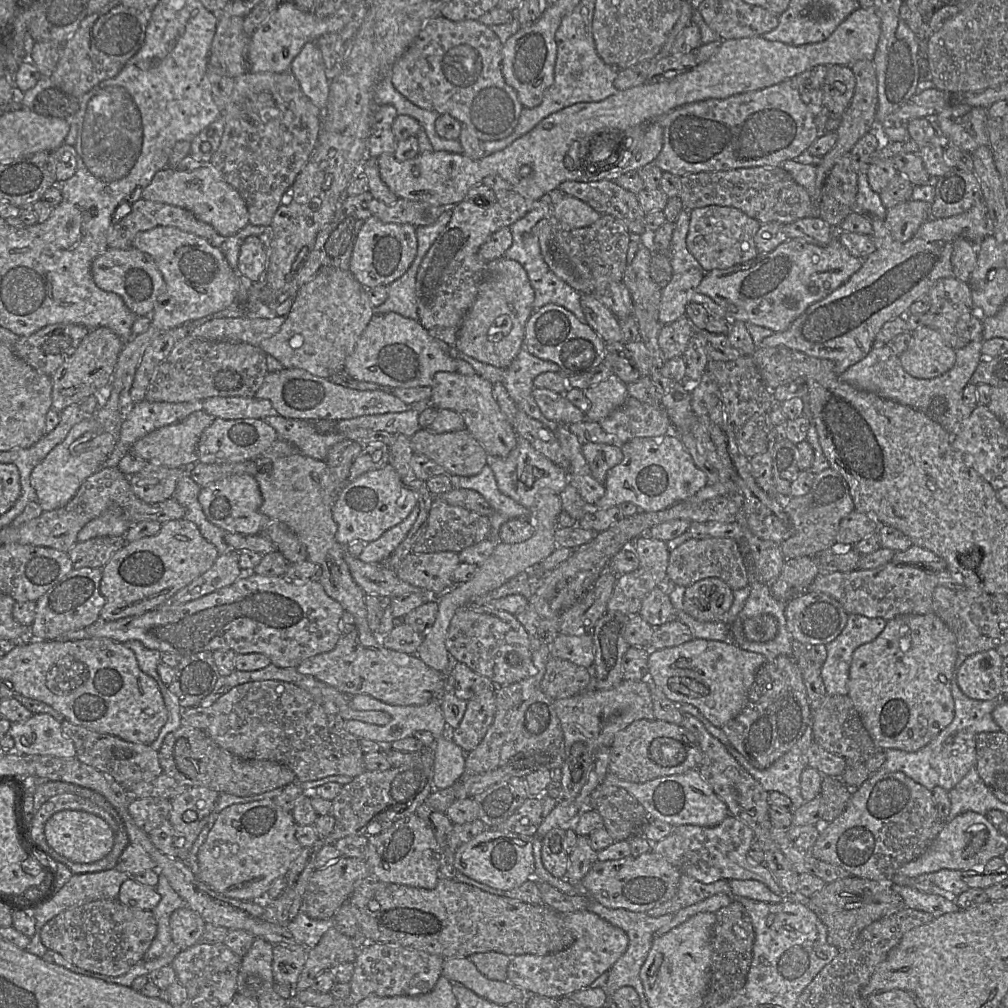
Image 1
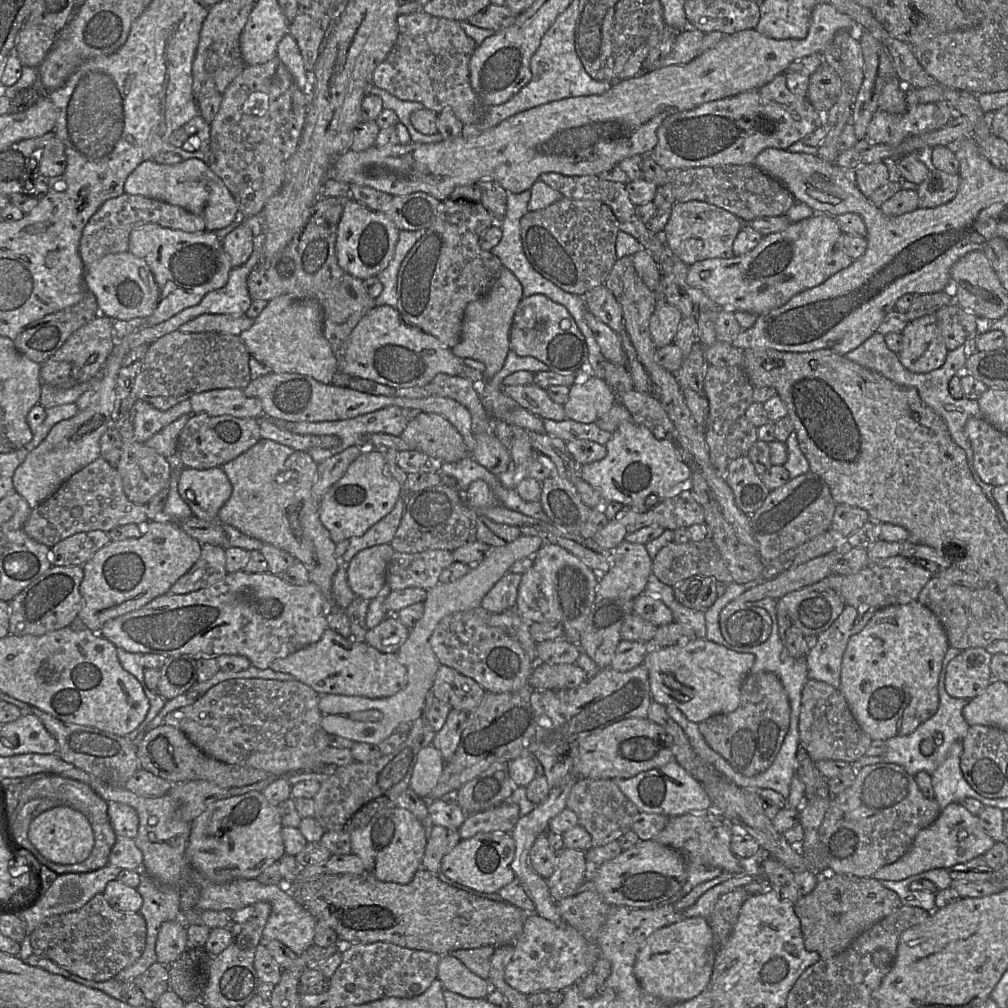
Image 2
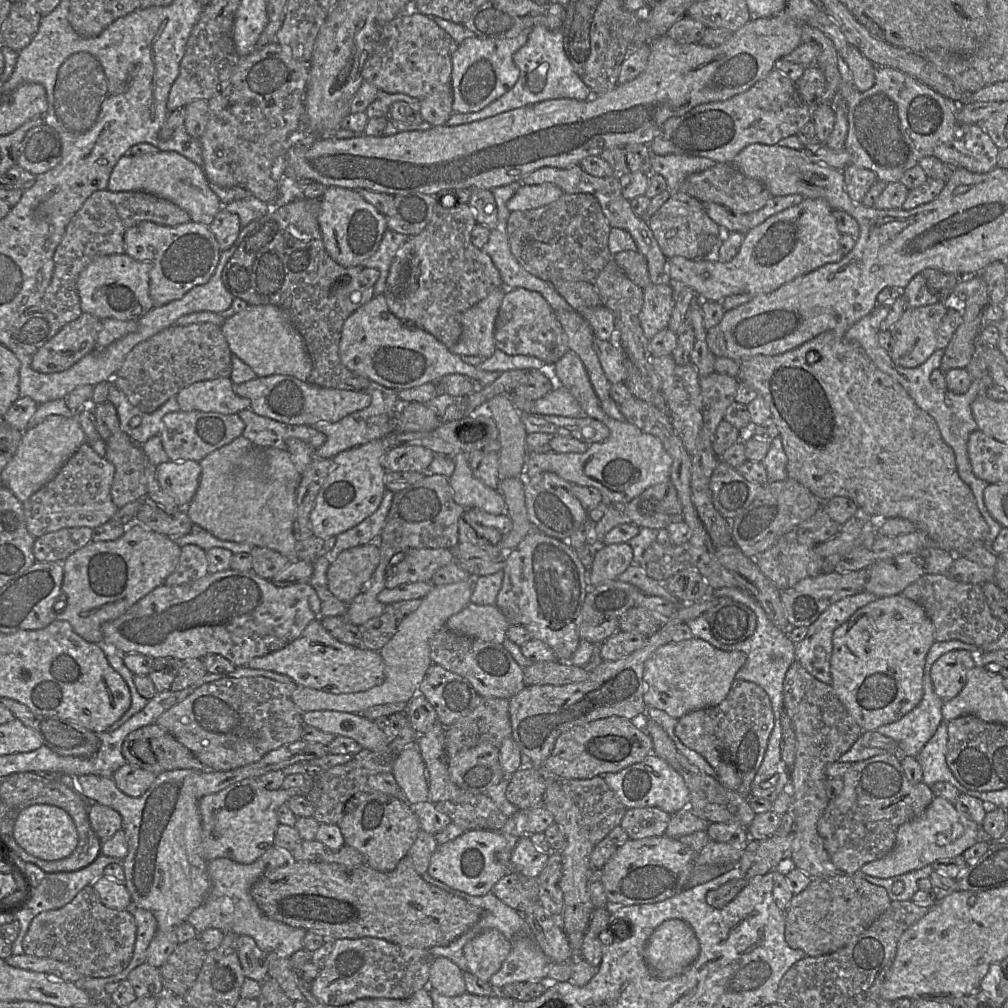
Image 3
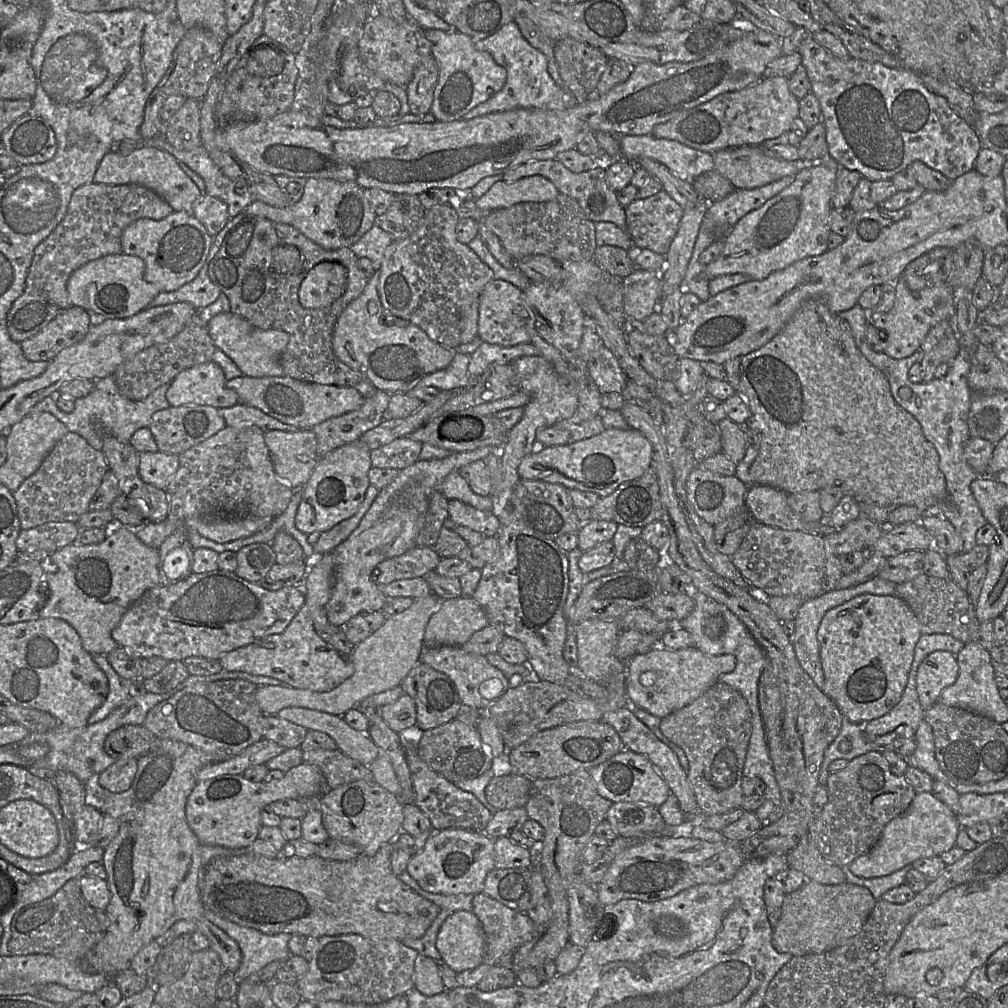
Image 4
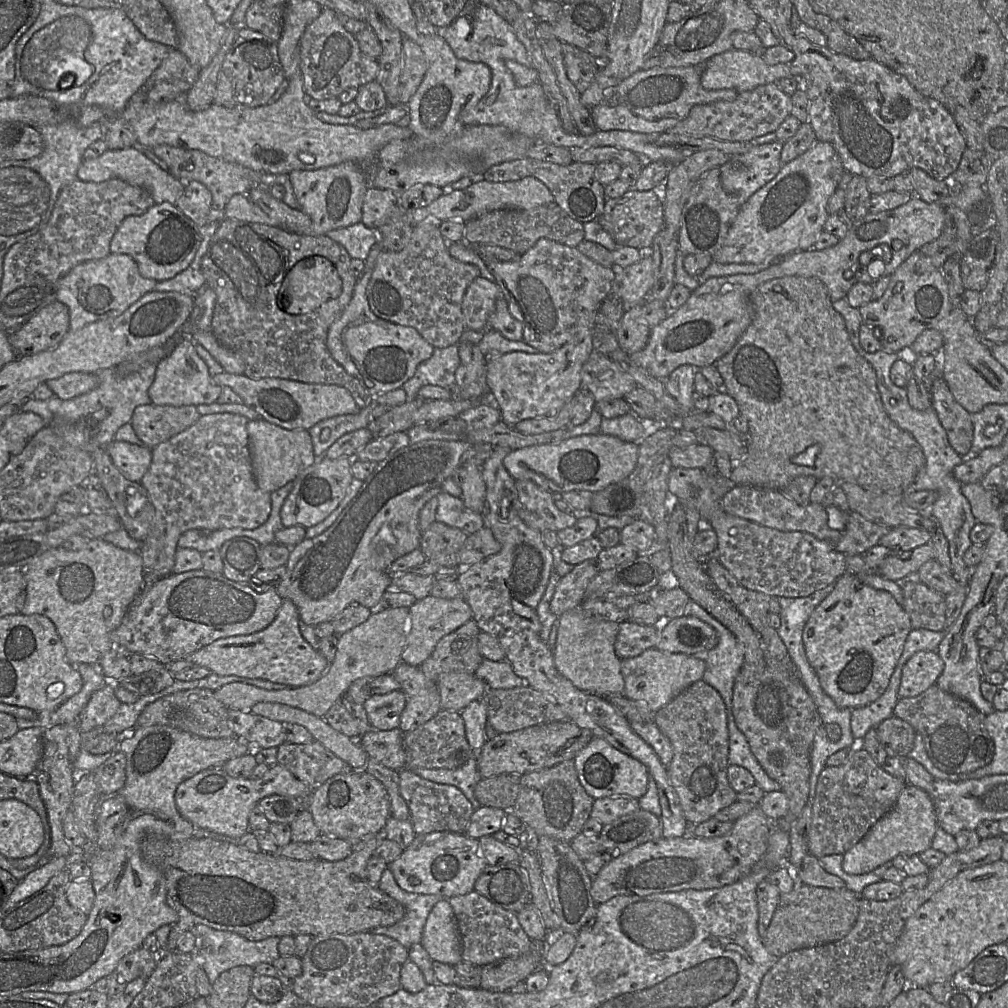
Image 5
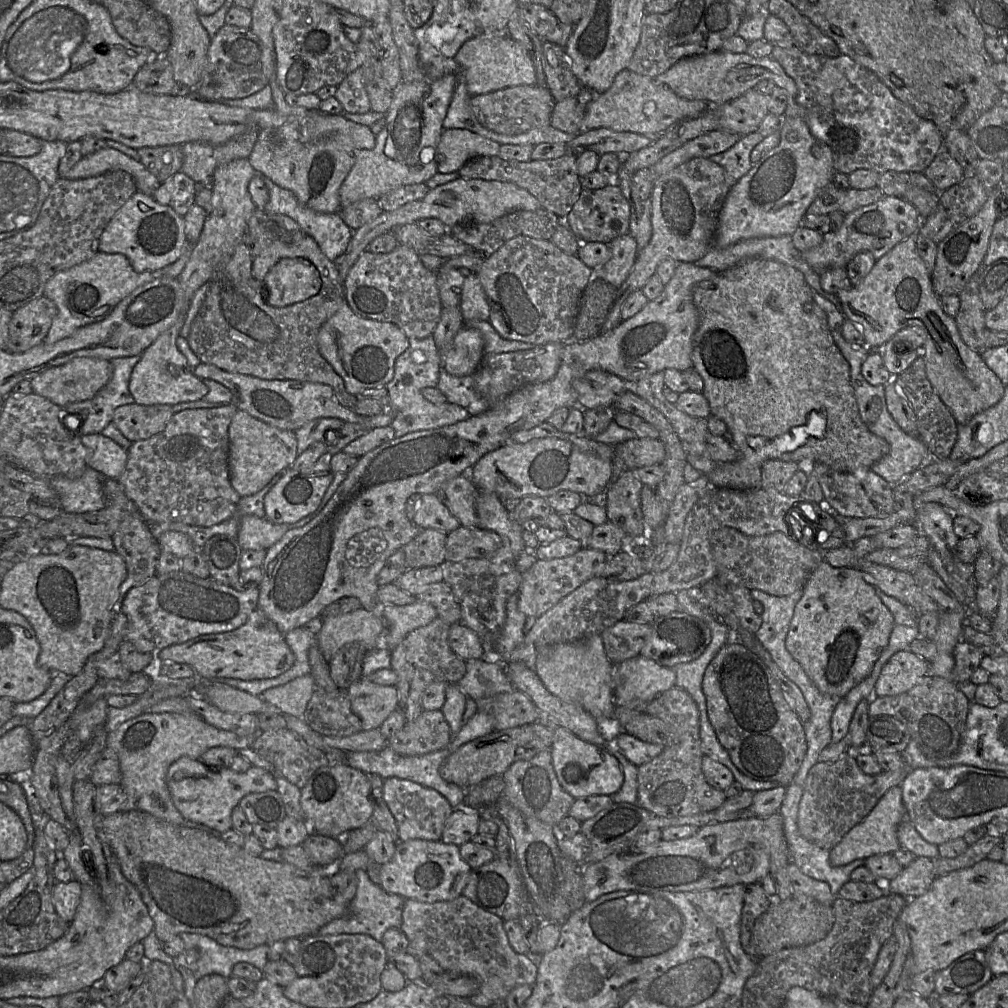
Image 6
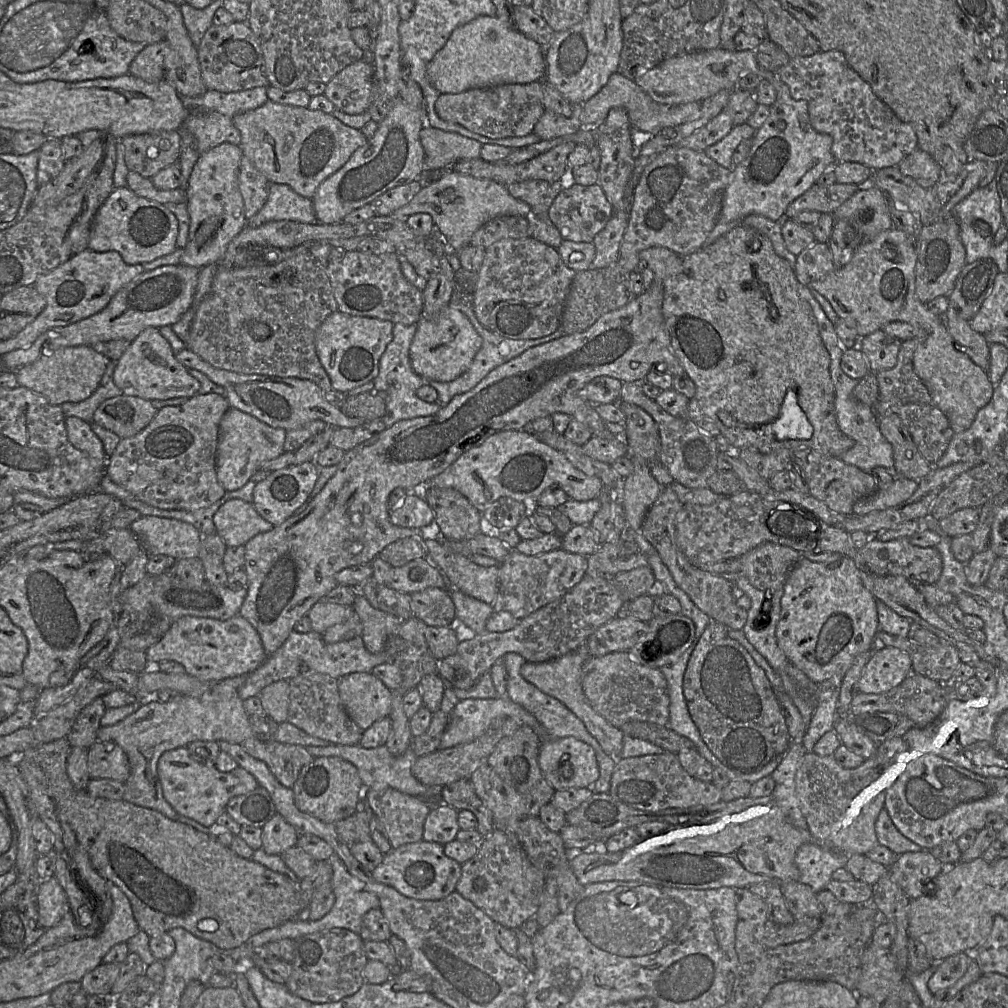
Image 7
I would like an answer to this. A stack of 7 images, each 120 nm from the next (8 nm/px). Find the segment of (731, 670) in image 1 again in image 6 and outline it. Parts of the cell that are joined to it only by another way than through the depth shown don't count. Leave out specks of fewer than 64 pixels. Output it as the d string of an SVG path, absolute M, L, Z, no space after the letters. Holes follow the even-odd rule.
M640 655L625 660L614 668L616 704L625 706L625 703L633 700L649 703L673 688L675 682L676 672L673 668L661 666Z

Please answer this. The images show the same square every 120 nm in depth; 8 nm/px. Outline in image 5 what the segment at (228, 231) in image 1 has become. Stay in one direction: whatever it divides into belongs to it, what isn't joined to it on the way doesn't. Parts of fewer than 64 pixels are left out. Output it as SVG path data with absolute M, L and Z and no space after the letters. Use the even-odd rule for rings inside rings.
M134 148L108 149L97 157L84 159L78 169L77 176L81 180L94 182L102 182L112 178L123 179L146 189L156 203L169 202L175 205L184 190L184 184L176 177Z

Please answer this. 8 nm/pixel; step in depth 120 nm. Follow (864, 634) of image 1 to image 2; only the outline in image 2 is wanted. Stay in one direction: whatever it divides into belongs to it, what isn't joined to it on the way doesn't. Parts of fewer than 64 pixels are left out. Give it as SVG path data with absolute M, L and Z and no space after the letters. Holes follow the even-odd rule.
M845 605L842 613L831 626L816 636L817 642L815 646L810 648L805 656L809 679L822 681L839 689L842 657L849 638L852 635L859 633L865 627L875 611L876 609L870 608L869 605L862 605L858 608Z

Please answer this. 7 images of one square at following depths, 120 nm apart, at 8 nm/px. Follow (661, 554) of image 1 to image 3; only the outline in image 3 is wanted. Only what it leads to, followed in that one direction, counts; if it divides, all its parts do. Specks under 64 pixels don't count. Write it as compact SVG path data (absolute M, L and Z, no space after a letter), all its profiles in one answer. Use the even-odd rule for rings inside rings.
M628 543L601 545L595 551L589 569L590 587L618 579L633 563L633 549Z

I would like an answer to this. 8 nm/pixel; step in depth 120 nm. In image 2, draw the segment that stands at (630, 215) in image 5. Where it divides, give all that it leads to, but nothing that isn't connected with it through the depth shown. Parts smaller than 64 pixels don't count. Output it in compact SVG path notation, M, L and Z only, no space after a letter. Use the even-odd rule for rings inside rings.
M701 201L676 202L662 239L671 253L688 265L707 259L733 258L733 242L744 225L739 217L715 205Z

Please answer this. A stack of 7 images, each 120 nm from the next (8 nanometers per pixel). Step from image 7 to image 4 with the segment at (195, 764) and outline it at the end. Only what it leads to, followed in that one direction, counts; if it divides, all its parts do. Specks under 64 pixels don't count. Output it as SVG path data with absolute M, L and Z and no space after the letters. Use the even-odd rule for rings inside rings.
M306 763L288 770L278 781L251 782L242 775L222 775L197 782L187 800L187 821L202 844L246 849L258 838L262 828L261 812L267 806L285 799L320 798L324 790L321 771Z

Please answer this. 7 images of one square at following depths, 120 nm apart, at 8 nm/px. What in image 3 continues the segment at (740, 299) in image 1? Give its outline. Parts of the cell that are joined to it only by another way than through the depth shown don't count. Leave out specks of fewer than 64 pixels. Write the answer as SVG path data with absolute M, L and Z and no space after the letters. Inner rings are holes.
M804 198L798 205L792 206L777 214L770 216L764 222L762 222L761 224L755 226L754 228L746 232L744 234L744 240L739 248L737 255L731 261L728 261L728 262L720 262L720 261L708 260L708 259L688 259L681 256L668 258L667 265L668 265L668 273L671 278L671 286L673 282L681 282L681 284L684 284L692 288L695 291L696 295L698 295L702 300L721 302L725 298L734 296L734 295L747 294L753 297L759 294L770 293L778 289L783 284L788 283L794 280L795 278L802 276L804 274L807 274L813 270L816 270L825 264L839 262L844 257L844 253L842 252L839 245L839 239L841 237L841 233L838 231L836 218L834 217L832 211L833 209L823 199Z

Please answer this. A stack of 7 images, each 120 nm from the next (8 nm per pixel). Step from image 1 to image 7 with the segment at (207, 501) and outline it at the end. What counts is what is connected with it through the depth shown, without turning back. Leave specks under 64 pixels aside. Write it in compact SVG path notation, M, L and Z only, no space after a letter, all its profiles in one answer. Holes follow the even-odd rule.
M66 416L65 426L69 442L76 449L85 452L101 462L107 461L102 441L92 431L90 424L80 418Z

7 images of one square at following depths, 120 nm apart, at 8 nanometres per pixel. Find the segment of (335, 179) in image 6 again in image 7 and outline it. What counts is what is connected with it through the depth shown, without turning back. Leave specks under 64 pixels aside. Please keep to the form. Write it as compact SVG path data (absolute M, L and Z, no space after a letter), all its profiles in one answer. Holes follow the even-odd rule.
M268 100L262 106L234 115L234 126L241 134L240 148L252 164L269 180L270 183L285 184L297 194L312 199L318 186L330 175L339 170L368 139L360 129L352 128L330 113L280 104Z

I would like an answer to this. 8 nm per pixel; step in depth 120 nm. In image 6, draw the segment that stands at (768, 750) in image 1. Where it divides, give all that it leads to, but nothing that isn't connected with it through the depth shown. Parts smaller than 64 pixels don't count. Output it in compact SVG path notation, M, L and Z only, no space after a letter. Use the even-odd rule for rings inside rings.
M673 687L654 699L646 709L670 726L671 743L663 752L637 770L637 801L639 807L661 817L682 817L715 811L726 801L722 790L715 789L705 779L699 734L699 710L693 698L685 690Z

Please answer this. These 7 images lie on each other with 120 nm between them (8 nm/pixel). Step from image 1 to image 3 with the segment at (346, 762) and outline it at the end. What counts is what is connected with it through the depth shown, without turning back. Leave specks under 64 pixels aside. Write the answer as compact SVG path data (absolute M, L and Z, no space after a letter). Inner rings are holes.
M260 676L223 678L205 683L156 720L156 725L171 733L188 748L207 770L233 770L259 761L268 752L301 740L303 711L292 700L297 683L281 683Z

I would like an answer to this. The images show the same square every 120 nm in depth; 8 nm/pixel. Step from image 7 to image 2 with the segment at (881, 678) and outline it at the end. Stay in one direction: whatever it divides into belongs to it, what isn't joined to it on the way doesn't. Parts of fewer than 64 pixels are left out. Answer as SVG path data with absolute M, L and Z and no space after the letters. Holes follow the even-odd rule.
M968 648L961 651L946 666L944 687L954 697L971 700L993 680L990 662L992 654L985 648Z

